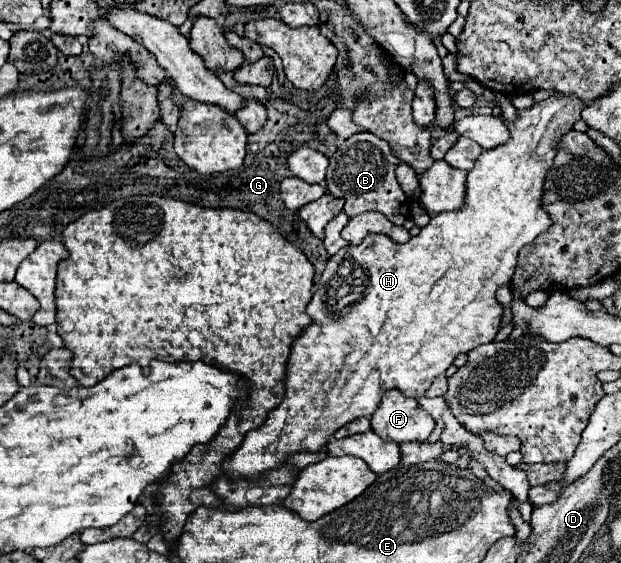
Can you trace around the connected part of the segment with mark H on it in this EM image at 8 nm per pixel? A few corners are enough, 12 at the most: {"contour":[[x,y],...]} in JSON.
{"contour":[[506,122],[460,210],[328,258],[286,396],[224,460],[258,478],[494,340],[560,136]]}

